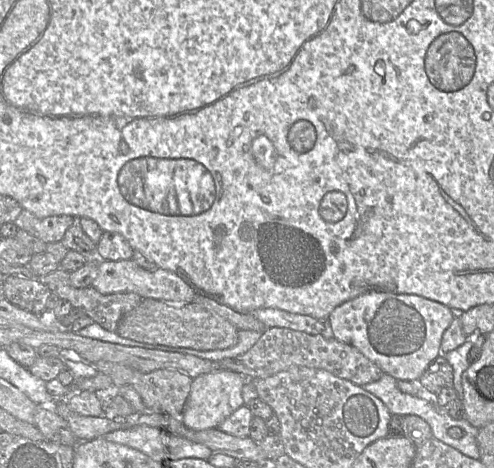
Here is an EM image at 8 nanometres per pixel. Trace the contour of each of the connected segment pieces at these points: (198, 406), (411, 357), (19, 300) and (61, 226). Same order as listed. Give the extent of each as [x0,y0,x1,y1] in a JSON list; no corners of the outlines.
[[182,369,247,430],[328,292,457,381],[2,275,50,313],[14,209,77,244]]

